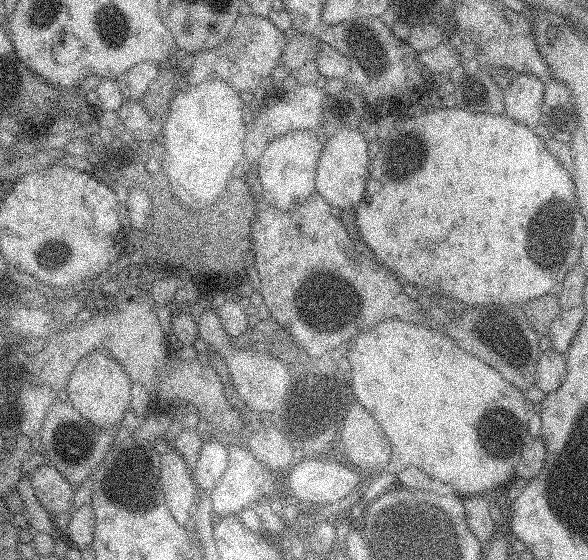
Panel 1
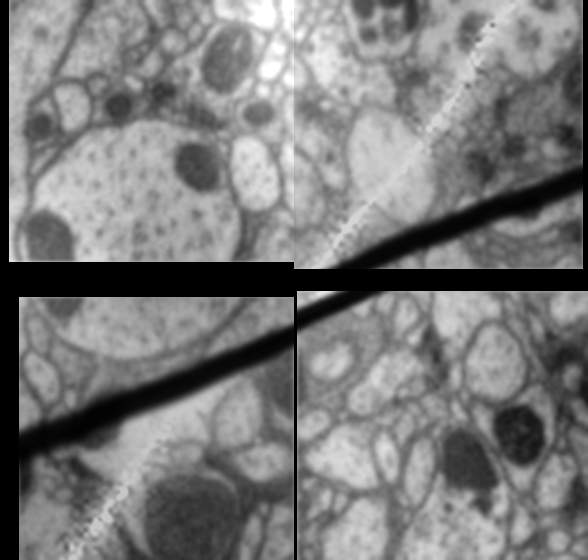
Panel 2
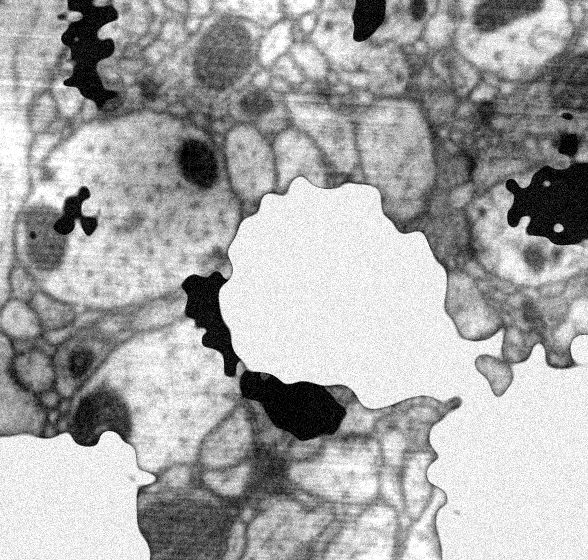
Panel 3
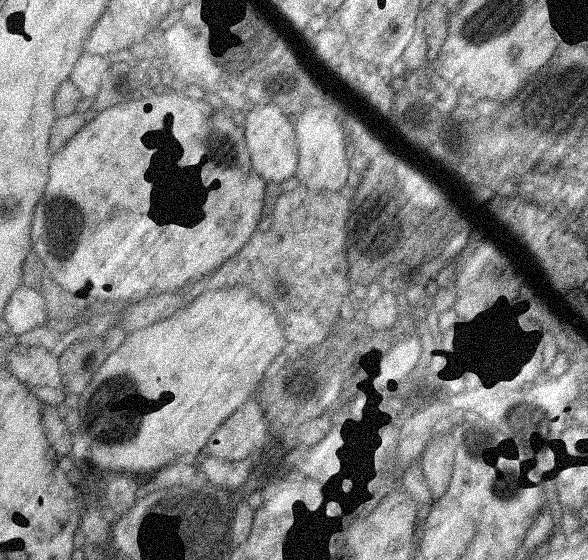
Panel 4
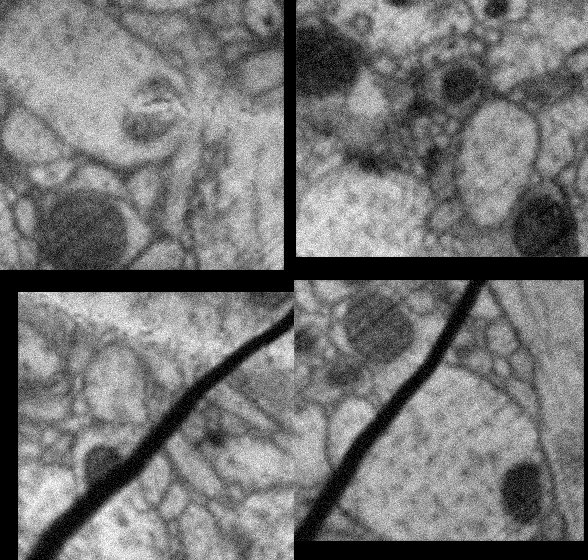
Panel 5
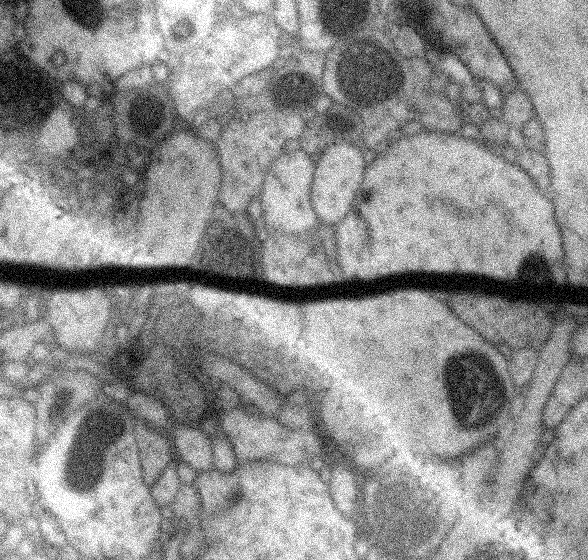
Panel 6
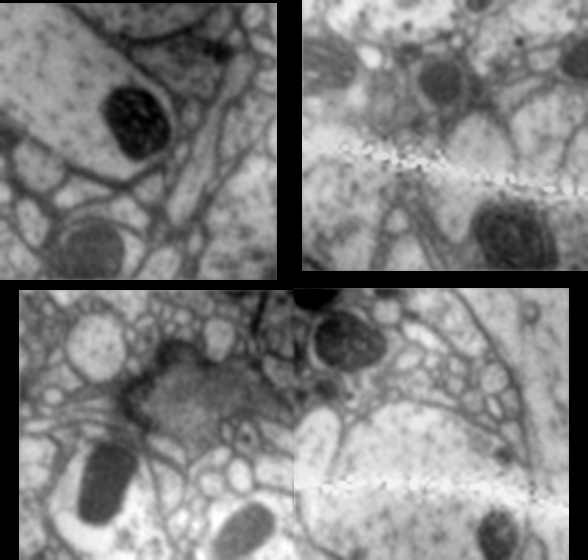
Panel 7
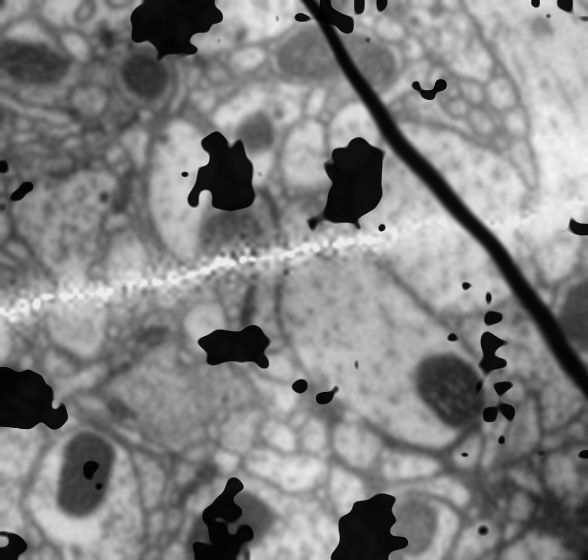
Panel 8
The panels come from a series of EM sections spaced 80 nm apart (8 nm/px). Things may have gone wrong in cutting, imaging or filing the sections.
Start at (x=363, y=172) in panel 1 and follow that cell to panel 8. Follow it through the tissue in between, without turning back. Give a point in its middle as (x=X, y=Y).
(x=354, y=131)

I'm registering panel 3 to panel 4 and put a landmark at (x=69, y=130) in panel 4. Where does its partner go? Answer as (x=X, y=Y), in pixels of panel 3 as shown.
(x=54, y=145)

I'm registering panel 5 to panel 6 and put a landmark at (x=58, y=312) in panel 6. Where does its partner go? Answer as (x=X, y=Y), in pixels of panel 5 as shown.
(x=95, y=375)

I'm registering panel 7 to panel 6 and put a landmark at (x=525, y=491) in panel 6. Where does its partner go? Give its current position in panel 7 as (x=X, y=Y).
(x=196, y=226)

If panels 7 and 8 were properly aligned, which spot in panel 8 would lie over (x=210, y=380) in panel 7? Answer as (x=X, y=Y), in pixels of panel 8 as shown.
(x=195, y=370)

